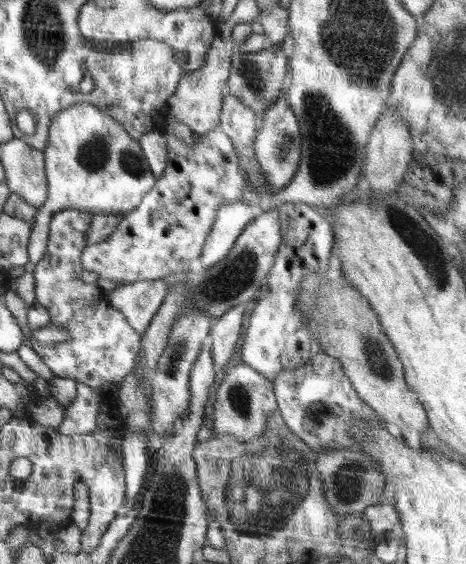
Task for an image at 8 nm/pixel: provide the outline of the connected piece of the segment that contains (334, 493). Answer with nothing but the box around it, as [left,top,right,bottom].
[316,449,385,517]

